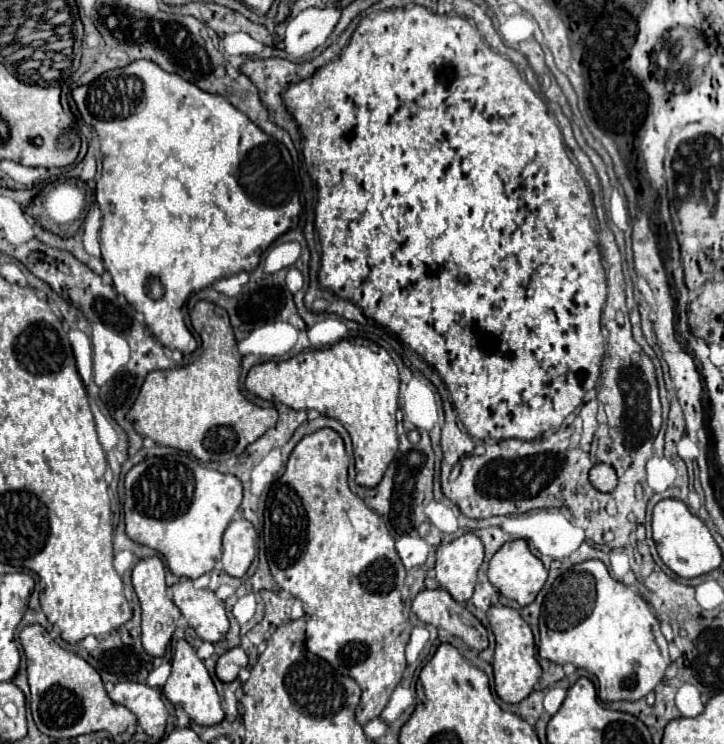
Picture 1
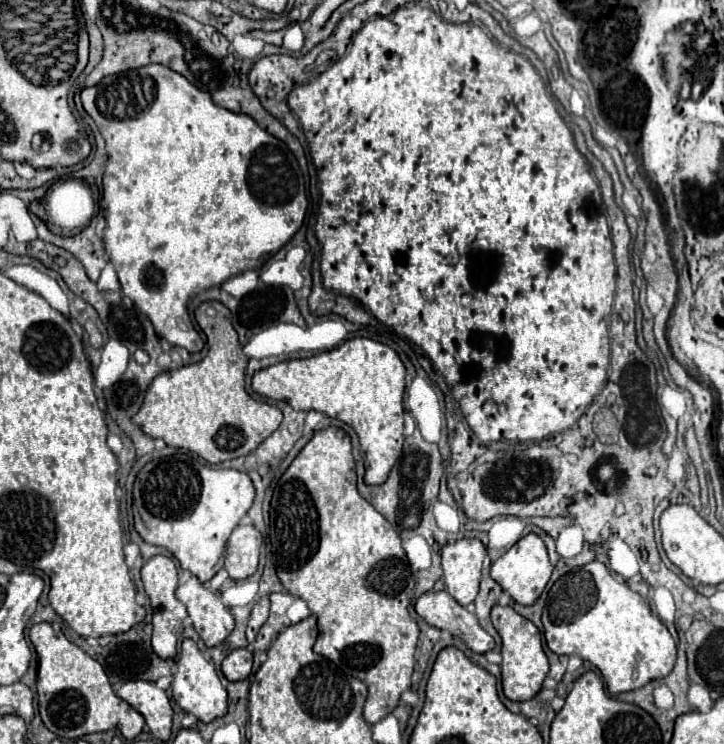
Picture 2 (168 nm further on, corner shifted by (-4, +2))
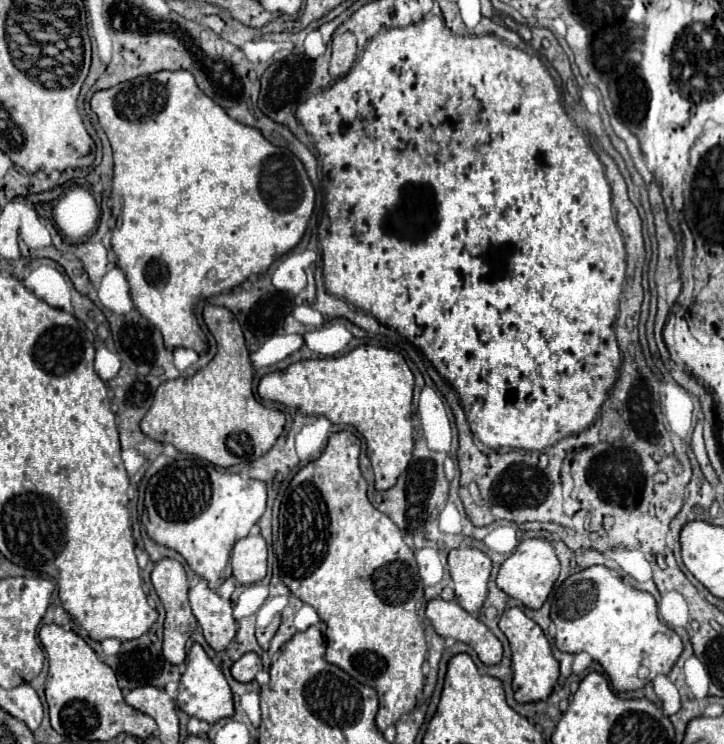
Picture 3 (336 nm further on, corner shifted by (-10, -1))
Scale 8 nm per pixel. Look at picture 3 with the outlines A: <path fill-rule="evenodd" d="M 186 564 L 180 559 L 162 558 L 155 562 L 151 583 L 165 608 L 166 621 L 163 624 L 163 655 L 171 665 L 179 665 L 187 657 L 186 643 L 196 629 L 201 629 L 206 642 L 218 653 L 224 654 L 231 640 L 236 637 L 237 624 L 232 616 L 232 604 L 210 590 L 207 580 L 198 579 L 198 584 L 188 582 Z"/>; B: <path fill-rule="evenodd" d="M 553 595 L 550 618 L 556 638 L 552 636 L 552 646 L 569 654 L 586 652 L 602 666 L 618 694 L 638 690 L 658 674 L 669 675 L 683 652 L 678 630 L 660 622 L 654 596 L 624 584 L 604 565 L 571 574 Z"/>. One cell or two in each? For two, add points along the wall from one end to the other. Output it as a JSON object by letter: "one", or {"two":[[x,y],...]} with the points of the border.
{"A":{"two":[[191,584],[188,589],[188,602],[199,628]]},"B":"one"}

